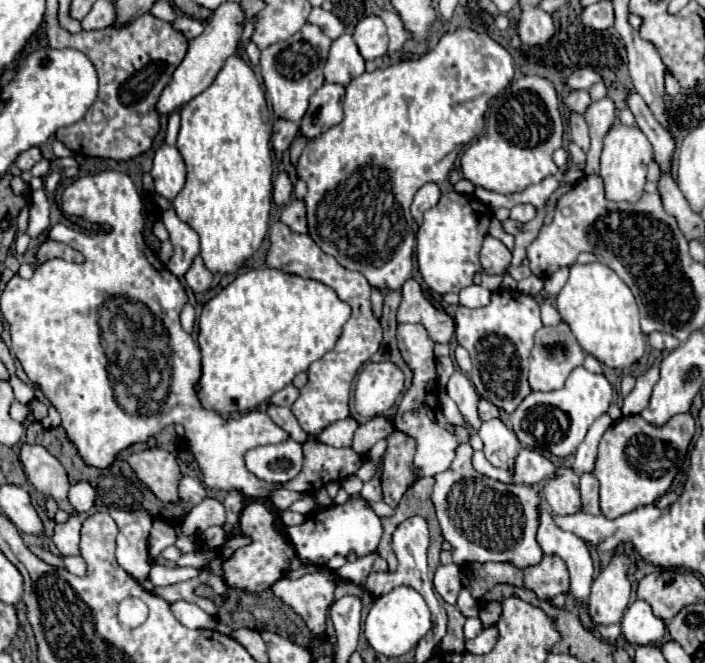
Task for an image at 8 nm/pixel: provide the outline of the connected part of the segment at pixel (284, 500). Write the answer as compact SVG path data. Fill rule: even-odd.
M272 489L270 491L270 501L274 503L276 509L280 511L286 511L296 499L300 499L302 495L296 493L296 491L288 491L288 489Z

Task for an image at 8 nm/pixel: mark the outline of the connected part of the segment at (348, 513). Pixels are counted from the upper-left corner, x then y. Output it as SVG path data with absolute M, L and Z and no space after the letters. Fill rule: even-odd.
M352 495L346 503L342 505L332 505L326 509L318 509L306 517L304 523L300 525L290 525L286 527L286 533L290 541L296 547L296 555L302 563L312 563L312 565L326 565L334 555L348 555L356 553L358 557L376 551L378 541L382 537L382 523L380 517L374 513L370 503L360 497Z

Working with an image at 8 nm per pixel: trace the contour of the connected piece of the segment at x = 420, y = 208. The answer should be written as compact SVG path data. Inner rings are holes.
M426 183L424 187L418 189L418 193L414 195L414 203L412 203L412 217L416 219L416 223L422 223L422 213L434 207L438 199L440 199L440 189L436 183Z

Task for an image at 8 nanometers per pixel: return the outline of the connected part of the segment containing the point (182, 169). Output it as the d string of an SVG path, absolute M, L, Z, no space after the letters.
M162 145L154 155L154 167L150 175L154 179L156 193L172 201L186 181L186 165L180 151L176 147Z

